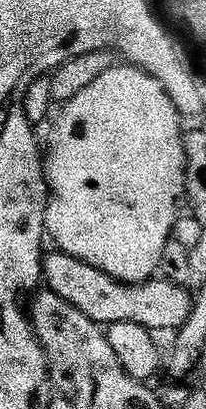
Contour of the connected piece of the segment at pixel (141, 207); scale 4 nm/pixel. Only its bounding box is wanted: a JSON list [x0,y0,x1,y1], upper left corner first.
[44,63,186,285]

